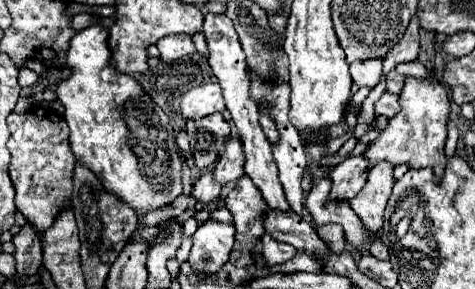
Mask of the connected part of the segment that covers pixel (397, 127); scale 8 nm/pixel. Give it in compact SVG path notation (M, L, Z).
M407 77L405 87L401 91L401 113L389 119L385 131L367 145L363 157L369 161L369 167L377 165L379 161L387 161L393 167L409 165L411 169L433 169L435 183L443 179L445 169L445 139L447 139L447 119L449 119L448 91L433 77L421 81L415 77Z

